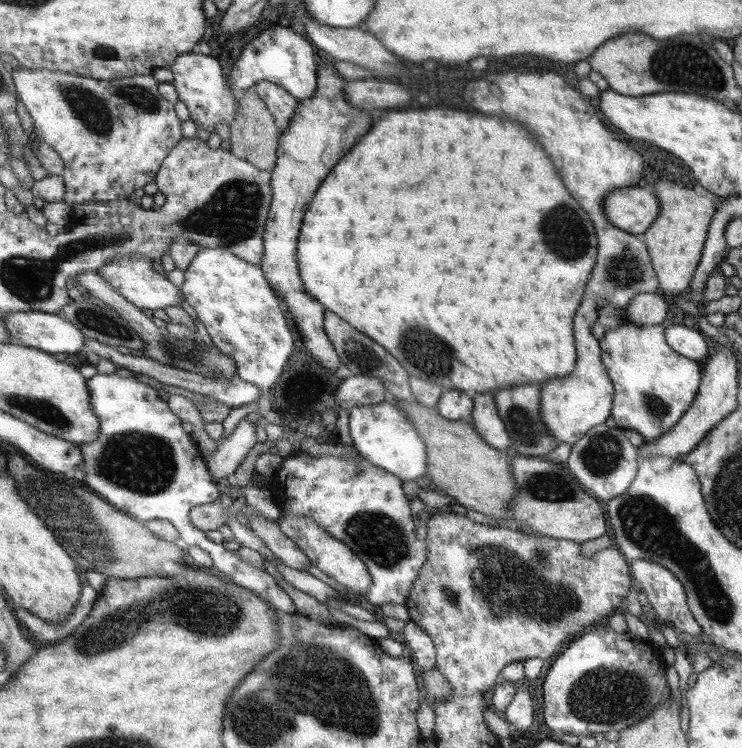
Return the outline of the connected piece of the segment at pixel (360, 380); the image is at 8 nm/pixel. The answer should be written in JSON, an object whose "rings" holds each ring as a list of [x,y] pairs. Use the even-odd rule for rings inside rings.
{"rings":[[[350,375],[338,384],[334,401],[341,409],[352,409],[360,405],[376,404],[388,398],[382,379],[372,375]]]}

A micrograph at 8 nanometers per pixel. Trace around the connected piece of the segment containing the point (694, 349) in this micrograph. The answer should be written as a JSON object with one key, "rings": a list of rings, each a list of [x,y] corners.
{"rings":[[[680,322],[674,323],[665,329],[664,337],[676,352],[690,360],[701,360],[702,362],[710,355],[706,335],[699,328],[689,328],[681,325]]]}

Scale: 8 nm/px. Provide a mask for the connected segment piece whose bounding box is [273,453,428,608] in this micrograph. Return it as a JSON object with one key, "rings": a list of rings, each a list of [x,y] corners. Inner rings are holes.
{"rings":[[[296,453],[282,461],[281,468],[273,475],[274,485],[282,489],[290,506],[282,506],[282,514],[288,516],[308,515],[336,539],[344,541],[360,559],[364,560],[371,573],[372,586],[360,595],[376,608],[382,604],[402,604],[409,599],[408,594],[426,564],[428,548],[424,540],[418,540],[414,530],[414,516],[410,512],[410,500],[402,488],[402,479],[395,474],[376,467],[361,455],[358,460],[344,460],[336,456],[312,458],[305,453]]]}

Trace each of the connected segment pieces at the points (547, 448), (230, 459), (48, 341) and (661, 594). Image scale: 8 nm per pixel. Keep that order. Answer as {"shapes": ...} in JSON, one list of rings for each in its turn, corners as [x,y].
{"shapes":[[[[528,383],[496,391],[496,409],[502,417],[510,438],[512,439],[511,451],[517,455],[547,458],[548,452],[552,452],[558,446],[558,439],[548,433],[546,425],[540,420],[540,388],[542,383]]],[[[244,417],[241,424],[218,444],[218,449],[209,459],[209,472],[211,472],[213,482],[217,484],[223,477],[234,474],[257,442],[256,425],[246,421]]],[[[10,312],[4,316],[4,325],[15,342],[51,355],[58,352],[76,354],[84,349],[88,340],[72,321],[58,314]]],[[[644,559],[633,560],[631,567],[632,575],[636,579],[638,588],[642,588],[642,593],[646,595],[646,598],[650,602],[649,605],[654,608],[654,615],[663,618],[668,625],[681,632],[704,639],[702,625],[698,624],[698,621],[694,619],[692,611],[688,607],[684,585],[676,578],[673,572],[670,572],[670,570],[661,564]]]]}

